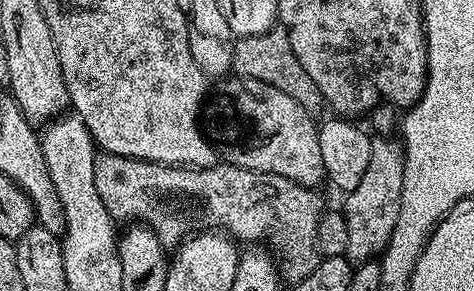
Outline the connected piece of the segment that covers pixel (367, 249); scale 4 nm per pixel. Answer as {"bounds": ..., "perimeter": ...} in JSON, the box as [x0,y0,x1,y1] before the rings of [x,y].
{"bounds":[343,135,404,265],"perimeter":[[[377,135],[370,146],[370,162],[358,186],[343,197],[344,221],[346,222],[346,250],[344,255],[353,265],[379,257],[394,234],[394,222],[398,222],[400,191],[402,190],[402,170],[404,150],[399,139]]]}

